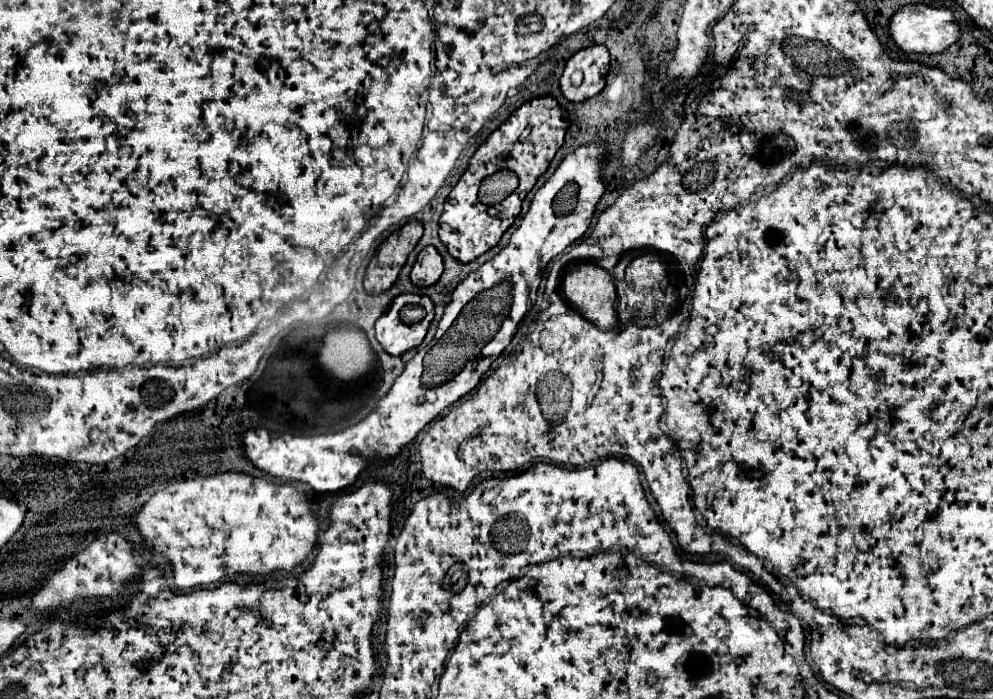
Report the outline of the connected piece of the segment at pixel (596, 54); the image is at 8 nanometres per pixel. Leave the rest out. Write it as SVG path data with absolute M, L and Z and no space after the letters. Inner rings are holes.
M590 46L590 48L576 52L566 62L564 74L560 78L562 96L570 102L584 102L584 100L596 96L606 84L608 64L610 64L610 56L608 56L606 46ZM576 70L580 70L584 74L584 80L578 86L574 86L570 80L572 72L576 72Z

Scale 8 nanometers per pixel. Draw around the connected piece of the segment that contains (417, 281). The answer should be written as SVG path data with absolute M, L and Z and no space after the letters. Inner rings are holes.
M426 246L416 258L410 280L414 286L428 288L428 286L436 284L440 276L442 276L442 256L438 254L438 250L434 246Z

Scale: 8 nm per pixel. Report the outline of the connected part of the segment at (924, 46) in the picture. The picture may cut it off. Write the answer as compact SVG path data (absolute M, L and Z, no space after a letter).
M908 4L900 8L888 22L888 32L894 44L906 54L940 54L960 38L960 26L954 14L946 8L932 8L926 4Z

